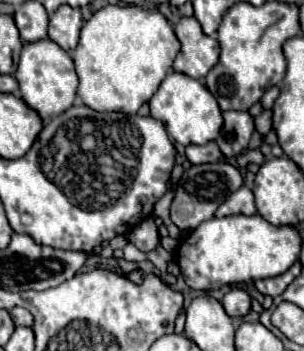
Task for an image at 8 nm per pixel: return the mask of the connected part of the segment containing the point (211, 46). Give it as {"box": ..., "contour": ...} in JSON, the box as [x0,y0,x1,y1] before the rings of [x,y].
{"box":[173,18,219,80],"contour":[[[181,18],[175,26],[175,36],[181,42],[181,50],[175,58],[173,70],[203,80],[219,60],[219,42],[205,36],[195,18]]]}

